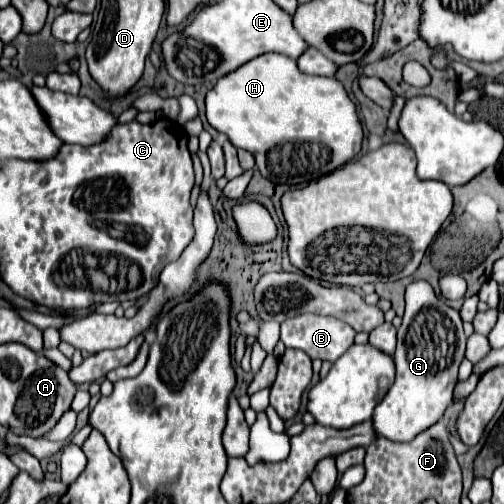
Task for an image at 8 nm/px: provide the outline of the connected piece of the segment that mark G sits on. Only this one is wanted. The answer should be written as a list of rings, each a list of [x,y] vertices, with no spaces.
[[[428,281],[410,283],[406,287],[406,313],[398,329],[398,347],[394,353],[396,381],[376,405],[372,419],[376,433],[392,441],[410,441],[436,423],[452,401],[464,353],[466,335],[460,313],[448,307]]]

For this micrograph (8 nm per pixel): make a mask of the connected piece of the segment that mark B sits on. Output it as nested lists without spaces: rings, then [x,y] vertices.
[[[298,315],[280,325],[280,341],[286,347],[304,351],[310,359],[334,363],[352,343],[354,329],[332,317]]]

